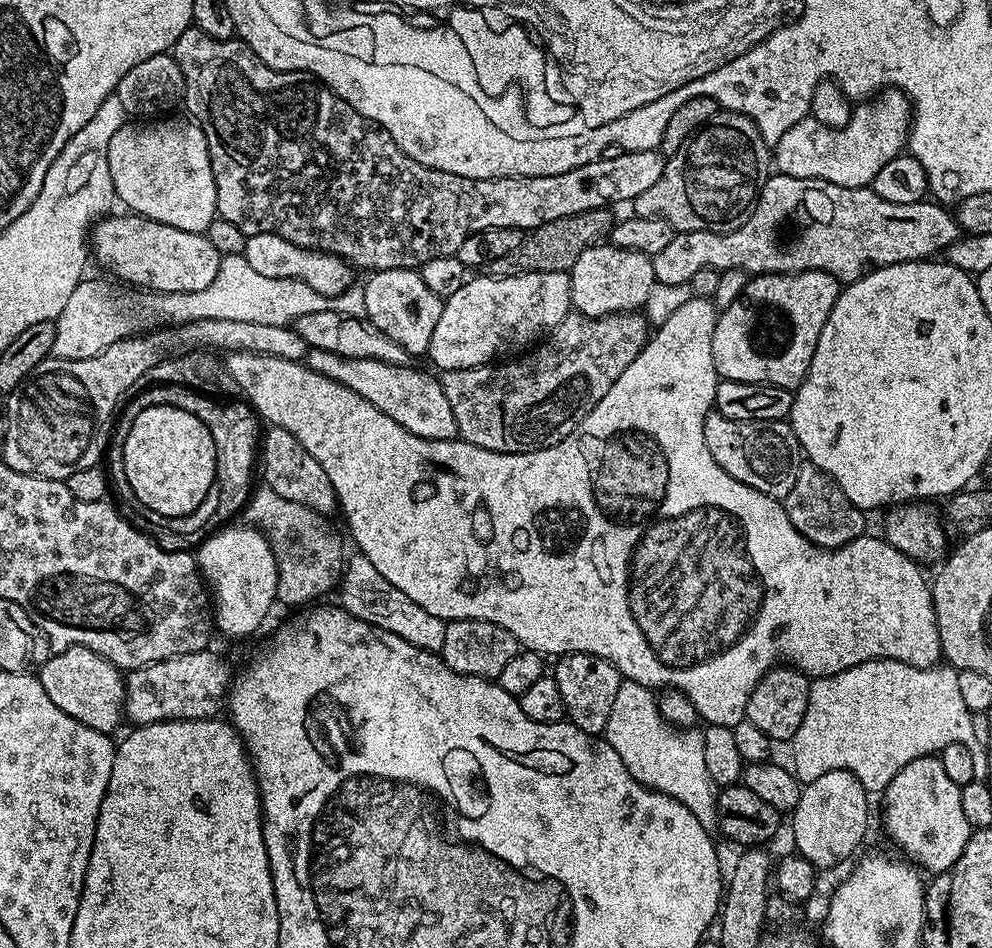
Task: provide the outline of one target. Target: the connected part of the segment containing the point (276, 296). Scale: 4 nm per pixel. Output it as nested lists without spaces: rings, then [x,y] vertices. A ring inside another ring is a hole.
[[[243,254],[223,257],[218,266],[218,275],[214,282],[206,286],[206,290],[190,290],[189,292],[149,292],[136,290],[136,331],[138,334],[145,330],[155,329],[157,326],[179,326],[189,320],[221,320],[222,322],[263,322],[270,326],[282,326],[294,322],[306,314],[314,314],[314,310],[326,310],[331,307],[345,316],[366,317],[366,302],[364,289],[353,286],[345,290],[340,296],[329,297],[318,294],[318,290],[306,286],[298,278],[266,278],[266,274],[258,274],[258,270],[250,267]]]

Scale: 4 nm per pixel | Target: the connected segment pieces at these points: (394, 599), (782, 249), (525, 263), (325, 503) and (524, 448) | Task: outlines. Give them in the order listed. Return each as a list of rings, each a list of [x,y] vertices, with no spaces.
[[[359,554],[349,555],[340,574],[338,593],[340,592],[339,607],[345,608],[354,618],[362,618],[362,622],[370,622],[382,630],[390,630],[390,634],[398,634],[398,638],[406,638],[414,646],[427,652],[440,653],[442,641],[446,638],[446,621],[434,618],[427,610],[422,610],[418,602],[410,602],[398,586],[390,586],[378,570],[374,570],[370,558]]]
[[[772,174],[760,189],[760,195],[756,197],[742,226],[732,232],[677,232],[674,238],[670,238],[662,251],[651,257],[656,282],[688,283],[698,270],[740,268],[749,274],[822,270],[839,280],[841,285],[847,286],[879,268],[935,257],[960,239],[962,233],[955,215],[943,203],[928,203],[886,202],[886,198],[878,198],[871,187],[847,188],[834,186],[834,182],[825,180]]]
[[[595,208],[582,214],[570,214],[566,218],[554,218],[554,222],[546,222],[542,226],[525,231],[522,242],[514,250],[502,254],[502,258],[494,258],[486,266],[490,276],[517,276],[518,274],[550,274],[551,272],[571,273],[574,262],[582,255],[582,250],[592,248],[601,243],[611,233],[614,223],[613,209]]]
[[[269,427],[263,433],[258,449],[258,464],[264,467],[263,483],[268,484],[275,493],[292,502],[301,503],[302,506],[309,507],[310,510],[327,514],[326,512],[337,511],[336,495],[334,494],[334,484],[330,478],[326,478],[326,470],[322,470],[318,458],[310,458],[310,454],[305,450],[304,444],[290,434],[290,430],[285,428]]]
[[[572,310],[562,316],[535,347],[507,362],[444,372],[439,381],[450,402],[450,410],[454,410],[459,439],[491,452],[533,452],[562,442],[562,438],[566,438],[566,434],[570,434],[570,430],[574,430],[574,426],[578,426],[578,422],[582,422],[582,418],[606,398],[606,390],[610,390],[610,386],[618,382],[622,370],[638,358],[649,335],[649,320],[639,311],[595,317]]]

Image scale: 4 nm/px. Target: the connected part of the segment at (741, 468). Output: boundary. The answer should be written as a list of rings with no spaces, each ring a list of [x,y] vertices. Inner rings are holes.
[[[713,410],[704,419],[704,433],[714,462],[718,462],[726,474],[738,478],[738,482],[746,482],[746,486],[754,486],[754,490],[762,490],[762,494],[779,501],[794,490],[802,449],[788,420],[735,420]]]

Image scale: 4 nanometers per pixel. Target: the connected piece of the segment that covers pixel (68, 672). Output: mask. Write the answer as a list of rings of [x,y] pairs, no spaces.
[[[70,646],[61,652],[52,652],[48,661],[38,670],[38,678],[42,682],[42,690],[46,690],[50,702],[54,702],[54,706],[58,706],[62,714],[70,714],[70,718],[94,730],[115,733],[120,720],[125,719],[125,673],[106,658],[102,658],[102,654],[86,646]]]

